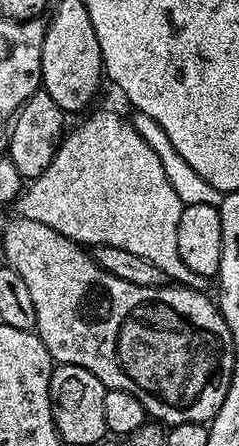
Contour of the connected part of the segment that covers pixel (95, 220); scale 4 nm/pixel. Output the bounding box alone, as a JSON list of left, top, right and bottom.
[16,111,214,294]

